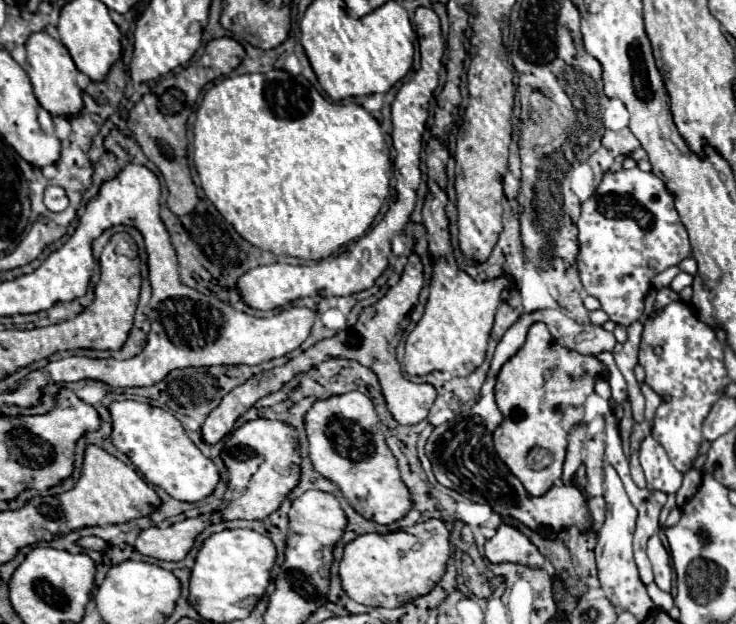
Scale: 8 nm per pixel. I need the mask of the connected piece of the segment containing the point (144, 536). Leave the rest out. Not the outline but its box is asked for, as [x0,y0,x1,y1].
[135,522,193,562]

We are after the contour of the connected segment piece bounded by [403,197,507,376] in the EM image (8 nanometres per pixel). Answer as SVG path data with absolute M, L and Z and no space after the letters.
M429 197L423 208L423 222L429 232L429 252L435 260L431 294L425 306L425 314L409 334L405 342L405 370L409 374L429 374L433 370L449 372L453 376L467 376L483 364L489 332L493 328L493 316L501 300L501 290L507 286L507 278L499 276L493 280L475 280L457 268L453 258L453 246L449 236L449 220L445 204Z

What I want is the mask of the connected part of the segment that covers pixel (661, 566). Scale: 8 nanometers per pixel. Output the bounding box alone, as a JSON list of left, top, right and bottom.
[647,536,671,592]

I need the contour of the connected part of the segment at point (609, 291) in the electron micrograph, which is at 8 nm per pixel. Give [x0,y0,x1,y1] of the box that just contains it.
[579,168,691,326]

